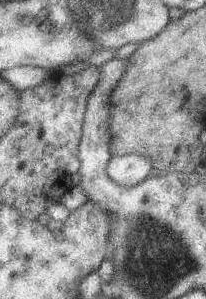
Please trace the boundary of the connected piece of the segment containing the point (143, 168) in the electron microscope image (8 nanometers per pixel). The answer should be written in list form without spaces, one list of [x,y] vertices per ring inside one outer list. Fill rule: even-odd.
[[[137,154],[110,157],[106,163],[106,175],[123,187],[137,185],[152,175],[150,171],[152,171],[152,161]]]

